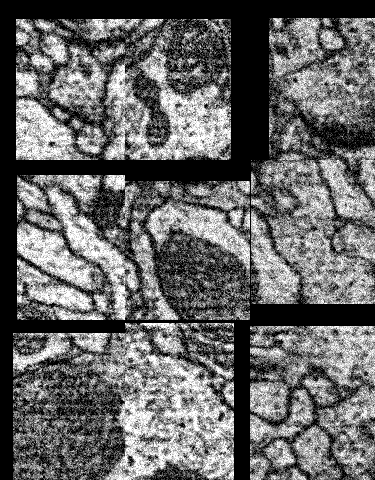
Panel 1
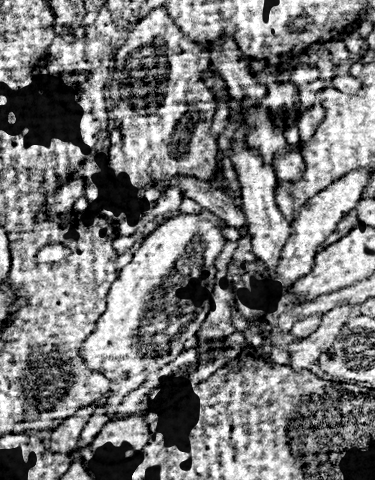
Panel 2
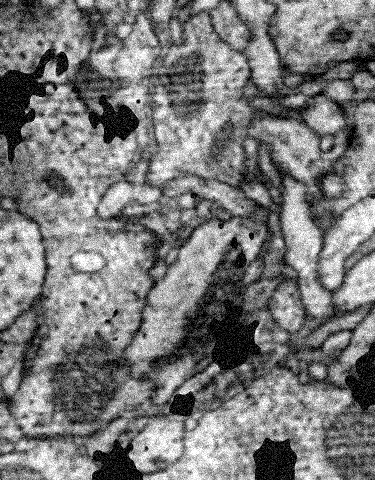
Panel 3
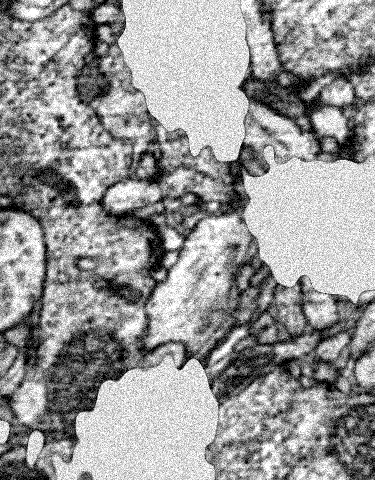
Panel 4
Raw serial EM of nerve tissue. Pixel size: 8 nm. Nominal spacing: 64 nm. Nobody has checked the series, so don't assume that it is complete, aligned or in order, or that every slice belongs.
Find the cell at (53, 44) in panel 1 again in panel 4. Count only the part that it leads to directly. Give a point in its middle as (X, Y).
(339, 93)

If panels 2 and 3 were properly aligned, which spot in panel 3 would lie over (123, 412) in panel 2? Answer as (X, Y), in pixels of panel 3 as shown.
(156, 423)

